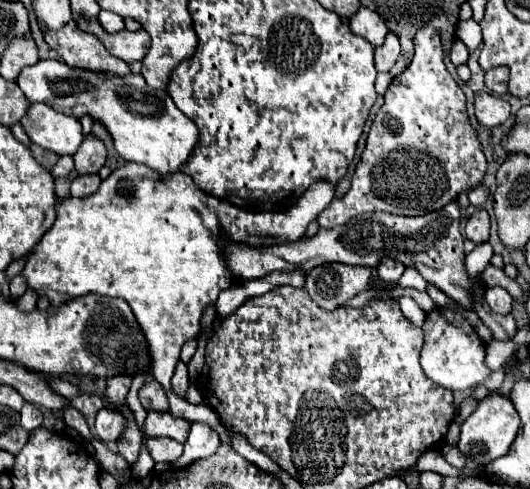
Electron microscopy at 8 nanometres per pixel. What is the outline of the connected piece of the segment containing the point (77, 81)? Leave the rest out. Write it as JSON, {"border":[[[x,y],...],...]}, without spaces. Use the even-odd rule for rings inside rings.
{"border":[[[40,60],[38,64],[24,68],[16,84],[30,104],[44,102],[68,116],[82,118],[84,114],[90,114],[94,120],[100,120],[112,134],[114,146],[124,160],[144,164],[160,176],[178,172],[200,140],[198,128],[176,108],[170,94],[152,90],[142,74],[130,74],[128,78],[98,78],[98,74],[72,70],[56,60]]]}

